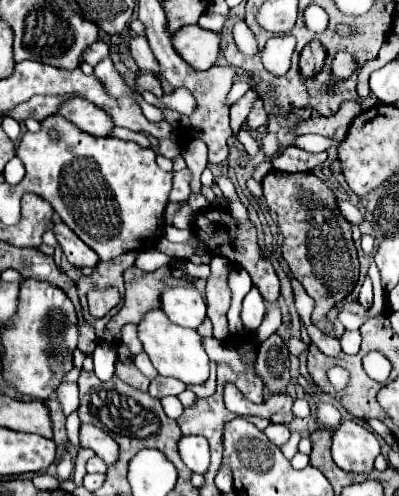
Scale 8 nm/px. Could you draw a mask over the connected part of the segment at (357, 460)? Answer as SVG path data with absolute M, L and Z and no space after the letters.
M343 422L333 434L333 460L345 472L371 472L373 462L379 456L379 450L379 440L363 424Z

